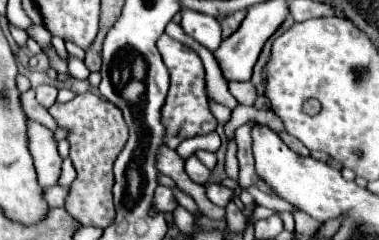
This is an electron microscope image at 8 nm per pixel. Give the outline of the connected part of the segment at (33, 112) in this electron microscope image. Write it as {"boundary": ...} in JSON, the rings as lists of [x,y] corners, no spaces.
{"boundary":[[[29,89],[27,93],[21,95],[21,103],[23,103],[23,109],[25,109],[25,113],[27,113],[27,117],[29,117],[31,121],[39,121],[41,125],[45,125],[47,129],[55,132],[58,128],[55,119],[47,113],[47,109],[45,109],[43,105],[37,103],[37,99],[35,99],[35,91],[33,91],[33,89]]]}

